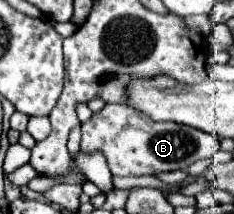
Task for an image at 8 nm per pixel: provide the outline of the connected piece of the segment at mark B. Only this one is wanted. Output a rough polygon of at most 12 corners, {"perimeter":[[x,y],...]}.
{"perimeter":[[106,103],[82,125],[80,153],[112,175],[188,169],[218,139]]}

